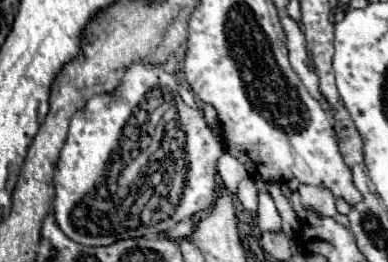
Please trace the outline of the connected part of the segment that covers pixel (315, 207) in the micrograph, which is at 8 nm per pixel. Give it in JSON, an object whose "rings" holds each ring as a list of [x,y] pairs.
{"rings":[[[299,185],[299,197],[301,197],[303,209],[315,211],[319,217],[335,217],[337,215],[333,195],[329,191],[323,191],[321,187]]]}

